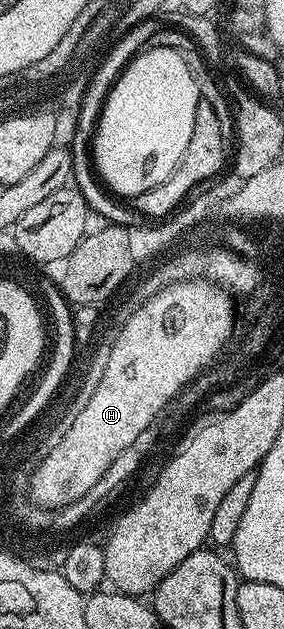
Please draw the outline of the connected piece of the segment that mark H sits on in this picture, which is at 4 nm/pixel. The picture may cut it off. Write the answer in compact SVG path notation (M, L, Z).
M188 282L168 286L137 305L117 332L110 348L110 358L99 371L104 382L91 387L92 395L85 400L84 407L77 414L75 411L65 436L49 450L49 454L33 471L30 481L31 501L37 506L60 511L63 506L80 500L94 484L98 484L110 464L137 440L141 430L144 430L144 422L148 422L148 418L152 418L152 414L164 406L164 398L168 398L168 394L172 394L172 390L176 390L176 386L180 386L180 382L184 382L184 378L188 378L196 366L204 366L204 362L212 358L212 350L216 350L216 346L220 346L220 338L228 334L229 316L228 298Z

